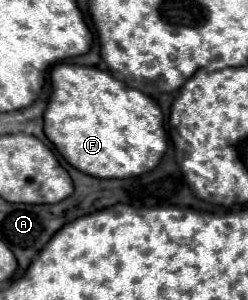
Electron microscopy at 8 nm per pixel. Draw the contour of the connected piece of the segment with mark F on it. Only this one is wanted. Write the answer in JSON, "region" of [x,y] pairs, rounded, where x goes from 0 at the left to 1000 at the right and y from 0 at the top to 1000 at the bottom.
{"region":[[[246,207],[206,227],[198,253],[214,307],[173,380],[173,433],[198,473],[294,560],[383,593],[528,593],[641,547],[673,500],[673,447],[657,427],[657,373],[609,320],[585,320],[552,293],[520,293],[504,273],[383,220]]]}

